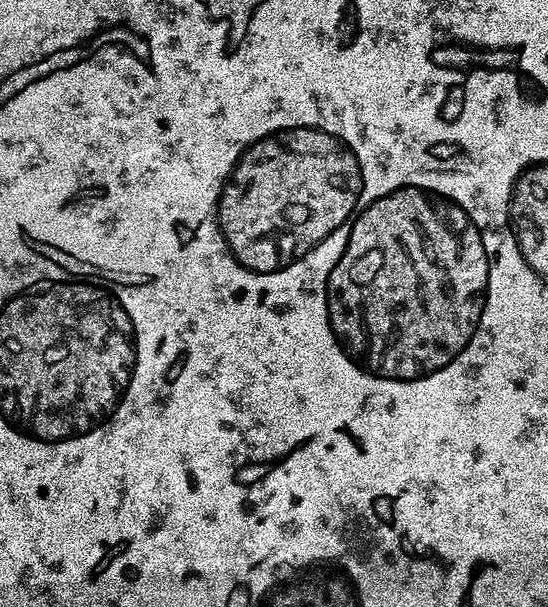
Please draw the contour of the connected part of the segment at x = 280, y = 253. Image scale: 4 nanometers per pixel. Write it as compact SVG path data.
M286 129L284 133L277 133L274 137L258 141L257 144L251 146L240 159L239 164L234 165L232 169L227 169L227 177L223 177L223 181L219 181L219 193L215 193L215 229L219 229L219 241L223 241L223 253L227 253L227 257L231 257L231 261L235 261L235 265L239 265L239 269L243 269L243 273L251 273L251 277L279 277L279 273L291 273L291 269L295 269L295 265L303 265L303 261L307 261L307 257L315 257L315 253L319 253L319 249L323 249L323 245L327 245L327 241L331 241L331 237L335 237L335 233L343 233L343 229L351 229L351 225L355 225L355 221L359 221L359 213L363 213L363 193L367 193L367 169L362 169L362 167L347 169L347 152L350 150L351 148L341 139L323 133L320 129Z

